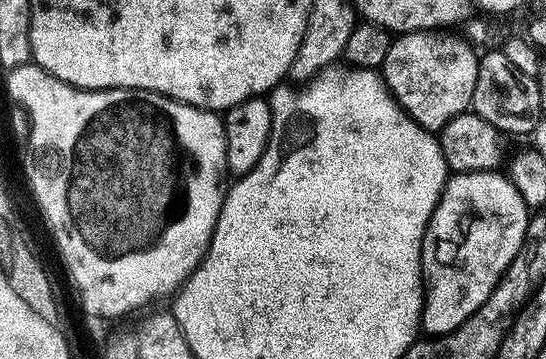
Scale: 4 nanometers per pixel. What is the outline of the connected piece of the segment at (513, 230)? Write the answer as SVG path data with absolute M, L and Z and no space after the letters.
M502 171L456 172L448 175L447 185L439 195L431 221L423 235L423 283L425 303L421 326L432 335L451 332L457 325L464 324L493 294L499 285L504 270L521 250L527 233L529 209L515 184Z

